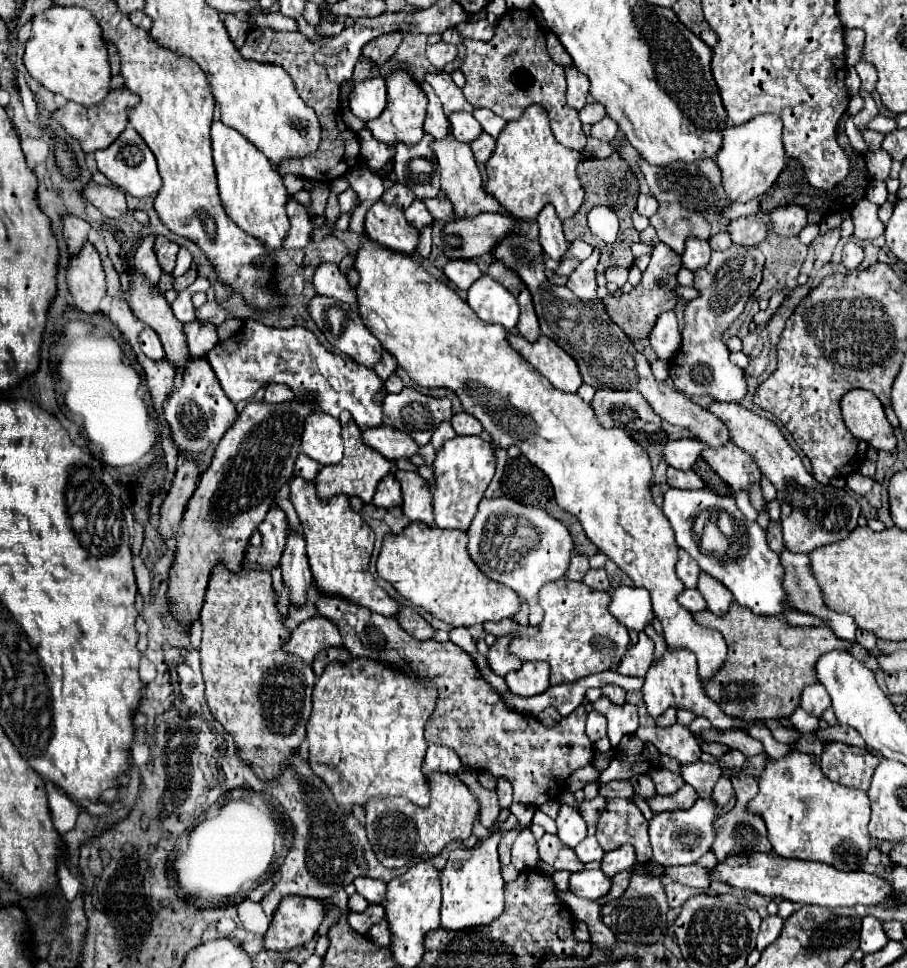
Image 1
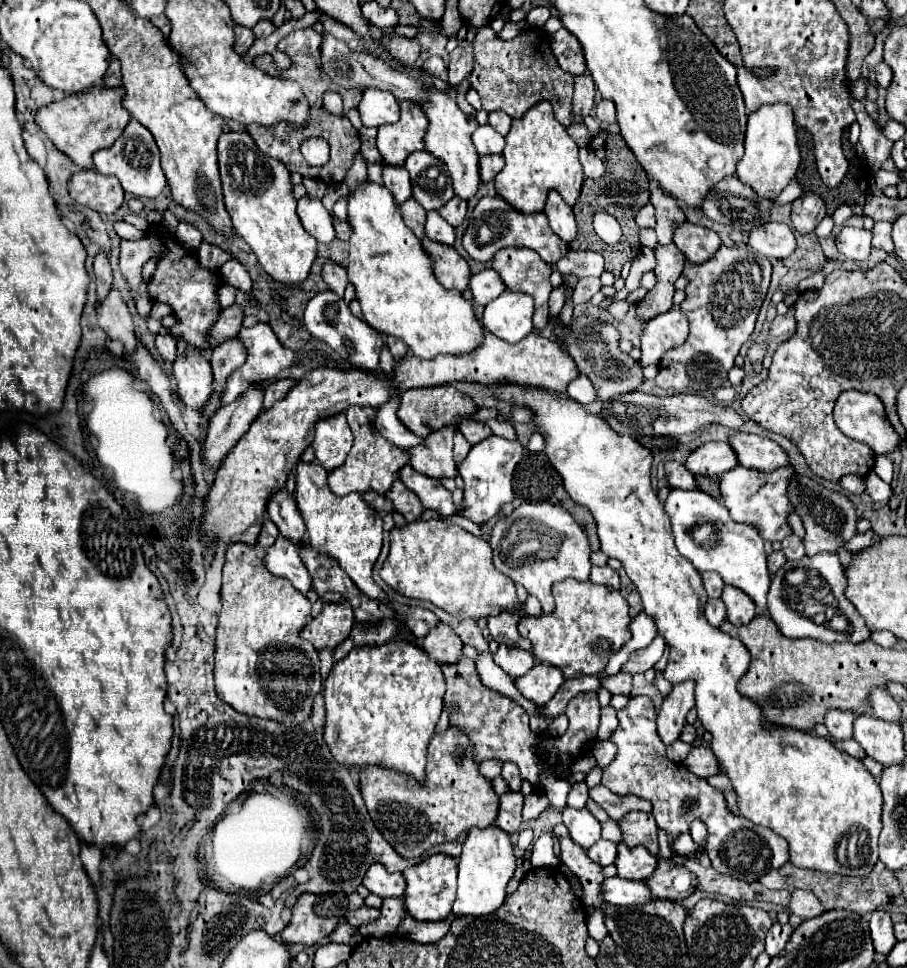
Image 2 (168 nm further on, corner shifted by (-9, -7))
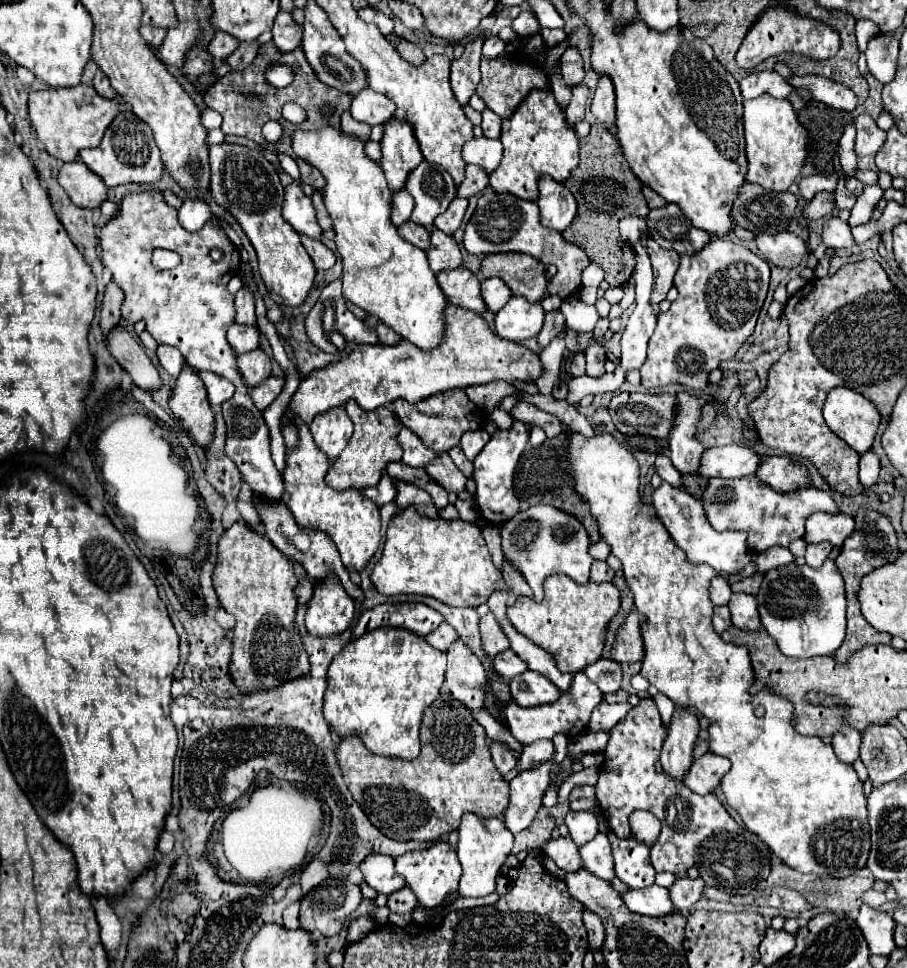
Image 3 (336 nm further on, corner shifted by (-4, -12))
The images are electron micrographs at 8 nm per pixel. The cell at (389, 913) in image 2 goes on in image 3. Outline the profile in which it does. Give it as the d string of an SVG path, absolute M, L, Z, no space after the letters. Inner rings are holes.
M407 887L399 889L397 893L391 893L389 895L389 901L387 901L387 907L391 913L411 913L415 909L417 901L413 901L413 893L409 893Z

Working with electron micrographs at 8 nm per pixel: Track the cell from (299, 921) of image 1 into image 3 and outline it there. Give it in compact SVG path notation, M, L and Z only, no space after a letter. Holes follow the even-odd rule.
M329 881L311 889L301 899L299 927L309 933L321 933L333 937L341 931L345 919L357 909L361 891L349 881Z

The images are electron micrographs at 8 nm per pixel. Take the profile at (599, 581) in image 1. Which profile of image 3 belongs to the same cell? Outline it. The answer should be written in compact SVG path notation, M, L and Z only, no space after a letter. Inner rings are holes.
M595 561L593 565L591 565L591 581L593 583L611 583L613 581L613 575L615 575L615 571L611 569L611 567L607 567L607 563L605 561Z

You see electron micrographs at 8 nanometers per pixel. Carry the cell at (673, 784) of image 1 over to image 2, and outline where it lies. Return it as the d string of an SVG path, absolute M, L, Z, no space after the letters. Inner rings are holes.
M650 696L632 698L626 708L618 710L618 720L620 726L610 736L610 742L616 744L618 754L602 774L602 784L606 788L618 796L632 794L650 800L658 828L664 830L670 840L674 840L678 832L690 832L690 824L694 820L704 822L708 832L704 850L714 870L720 874L756 882L764 874L778 870L788 862L786 840L776 836L770 828L750 824L744 816L732 814L726 808L726 800L720 790L712 788L706 780L686 772L682 764L670 762L666 758L666 746L656 732L656 708Z

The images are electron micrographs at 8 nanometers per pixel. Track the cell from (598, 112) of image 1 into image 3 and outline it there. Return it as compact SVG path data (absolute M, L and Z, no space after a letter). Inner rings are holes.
M599 79L597 91L591 101L591 113L597 117L599 123L603 125L613 125L615 123L615 93L613 93L613 83L609 79Z

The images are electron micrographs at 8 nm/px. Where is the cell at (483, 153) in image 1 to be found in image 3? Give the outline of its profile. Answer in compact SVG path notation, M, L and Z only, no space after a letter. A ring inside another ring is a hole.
M467 165L465 181L457 187L459 197L471 197L481 193L483 189L489 187L489 175L485 169L479 169L477 165Z

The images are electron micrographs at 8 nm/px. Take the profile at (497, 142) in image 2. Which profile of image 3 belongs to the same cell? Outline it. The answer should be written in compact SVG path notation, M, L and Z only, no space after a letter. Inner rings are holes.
M487 137L471 139L463 147L463 159L465 159L465 163L479 165L479 167L487 169L487 173L491 173L499 165L501 157L503 157L503 145L501 145L501 141L493 141L493 139L487 139Z

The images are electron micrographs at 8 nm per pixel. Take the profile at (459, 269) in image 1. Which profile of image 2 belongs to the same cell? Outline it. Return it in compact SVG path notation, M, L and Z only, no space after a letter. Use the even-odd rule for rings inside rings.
M490 268L472 276L470 290L474 294L474 302L486 306L490 300L496 300L502 294L502 290L506 290L506 284L502 284L502 278L498 276L498 272Z

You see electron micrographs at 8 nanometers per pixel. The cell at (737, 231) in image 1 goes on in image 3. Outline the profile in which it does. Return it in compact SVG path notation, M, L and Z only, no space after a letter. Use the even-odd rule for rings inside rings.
M791 231L781 233L761 233L757 235L757 249L761 257L777 267L797 267L805 255L805 241L801 237L795 237Z

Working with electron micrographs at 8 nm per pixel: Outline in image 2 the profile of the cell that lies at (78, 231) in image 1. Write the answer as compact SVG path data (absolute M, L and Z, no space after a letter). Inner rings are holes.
M100 252L94 260L94 274L96 274L96 284L98 284L98 300L104 300L108 296L108 290L112 288L112 268L110 268L110 262L106 258L104 252Z

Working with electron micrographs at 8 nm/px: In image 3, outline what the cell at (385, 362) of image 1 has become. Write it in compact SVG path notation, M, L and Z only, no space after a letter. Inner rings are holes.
M377 325L377 337L379 337L379 343L383 345L397 345L397 341L401 341L391 329L385 329L385 325Z

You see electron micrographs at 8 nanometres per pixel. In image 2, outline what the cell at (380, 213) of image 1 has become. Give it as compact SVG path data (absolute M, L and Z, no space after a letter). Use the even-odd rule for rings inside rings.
M422 238L422 246L434 258L434 276L442 286L458 292L470 288L470 266L452 246L444 246L428 238Z

